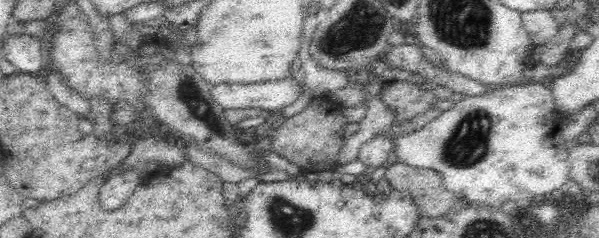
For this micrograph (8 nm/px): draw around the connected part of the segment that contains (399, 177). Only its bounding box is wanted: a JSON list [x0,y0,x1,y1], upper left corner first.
[384,161,460,217]

